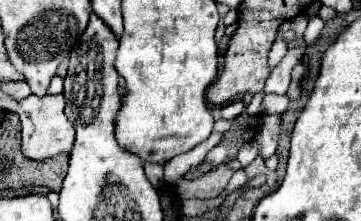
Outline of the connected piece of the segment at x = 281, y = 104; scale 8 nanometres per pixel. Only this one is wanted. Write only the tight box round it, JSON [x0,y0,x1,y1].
[261,93,287,115]

